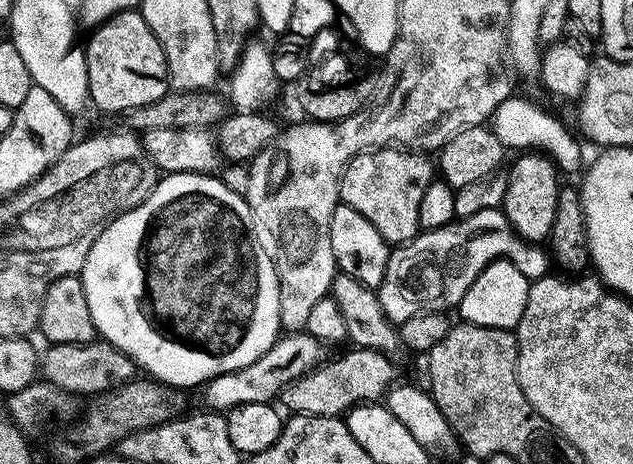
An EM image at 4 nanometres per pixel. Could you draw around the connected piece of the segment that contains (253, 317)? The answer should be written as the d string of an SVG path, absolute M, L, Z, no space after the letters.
M192 172L176 176L164 175L145 203L111 222L105 234L101 234L101 238L93 246L85 262L81 279L85 286L85 298L89 298L89 314L93 314L96 333L106 343L121 349L142 371L144 368L148 372L144 372L148 377L175 390L195 387L198 389L200 386L210 384L218 376L236 372L245 366L253 366L253 362L269 354L272 346L281 339L284 326L281 322L279 275L269 254L263 252L259 241L256 240L252 225L249 223L250 219L251 208L247 205L246 199L233 194L233 190L229 190L229 186L225 186L222 179L214 175L198 176Z

